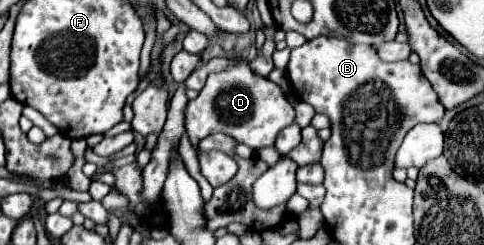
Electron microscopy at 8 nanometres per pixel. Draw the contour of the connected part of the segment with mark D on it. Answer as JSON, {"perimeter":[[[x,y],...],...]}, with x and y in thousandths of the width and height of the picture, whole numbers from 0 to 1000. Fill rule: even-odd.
{"perimeter":[[[498,241],[494,265],[469,290],[436,298],[411,396],[390,412],[382,453],[382,527],[399,592],[407,592],[411,567],[436,543],[461,535],[465,551],[477,551],[523,616],[564,592],[576,535],[585,518],[597,518],[605,494],[610,453],[581,355],[556,331],[552,314],[523,298],[510,241]]]}

